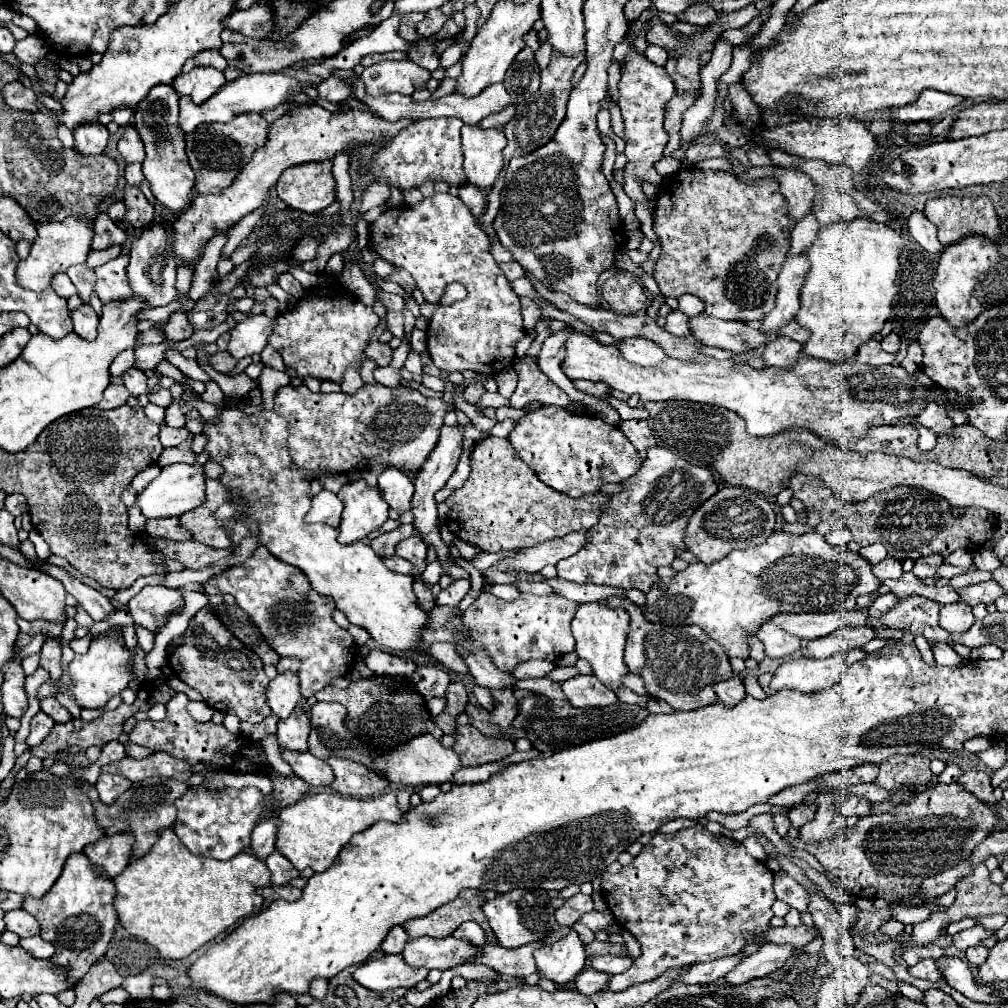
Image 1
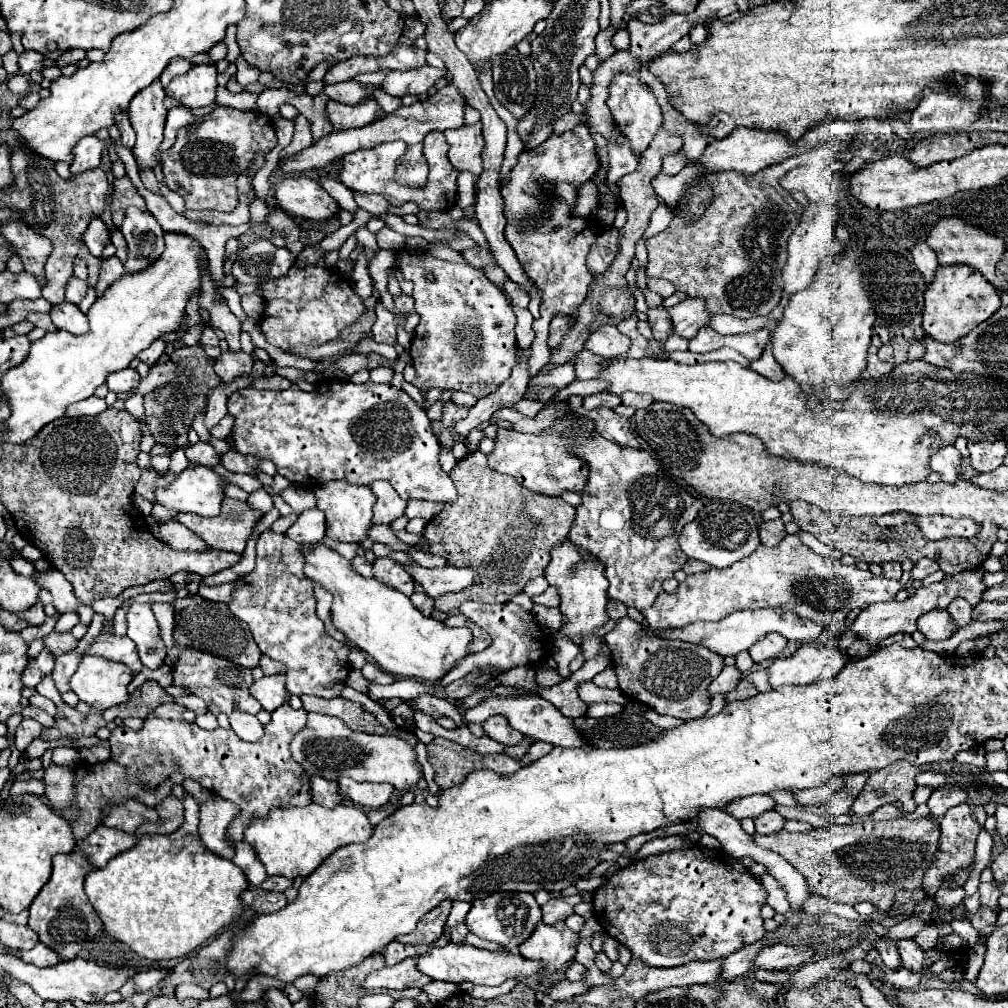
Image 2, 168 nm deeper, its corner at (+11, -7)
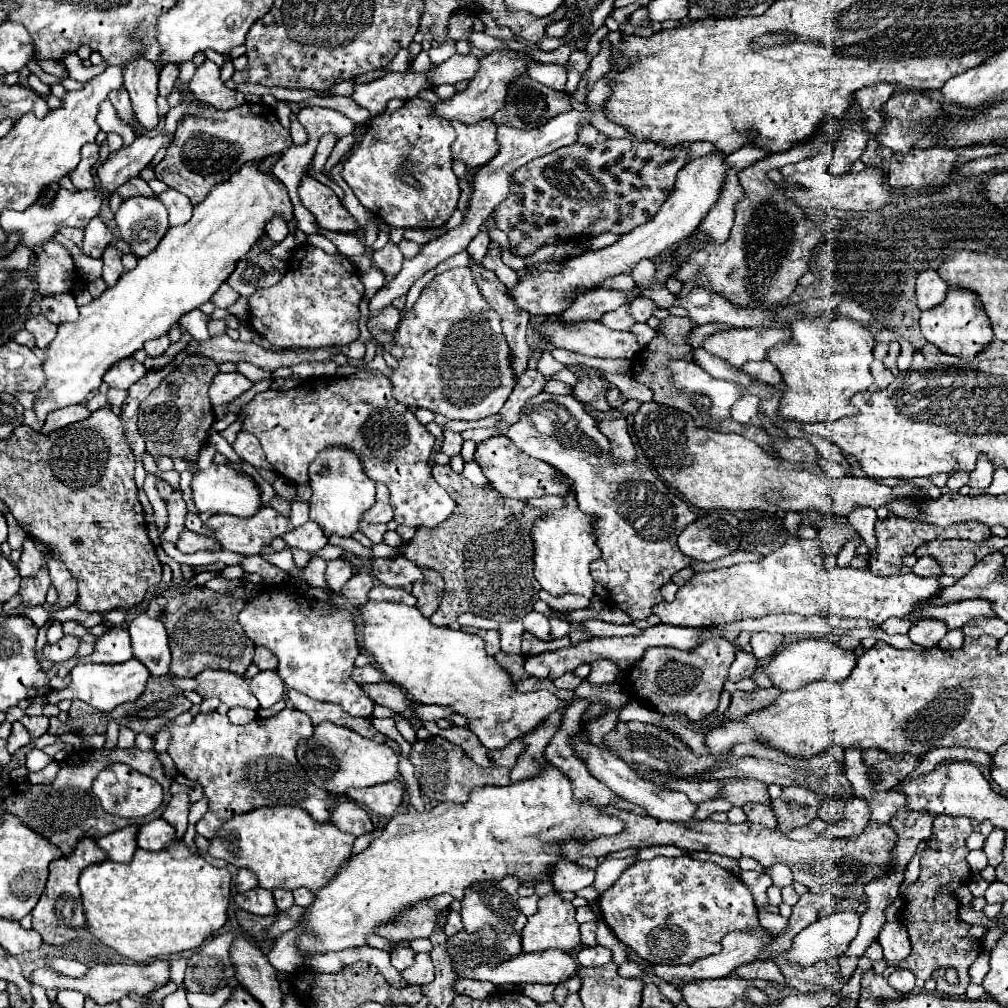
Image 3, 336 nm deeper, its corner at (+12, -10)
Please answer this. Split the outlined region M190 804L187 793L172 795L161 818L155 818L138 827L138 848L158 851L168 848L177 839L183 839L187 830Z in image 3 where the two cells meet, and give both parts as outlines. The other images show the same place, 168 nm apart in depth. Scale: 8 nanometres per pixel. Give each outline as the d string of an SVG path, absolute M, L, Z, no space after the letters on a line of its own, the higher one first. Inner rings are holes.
M178 793L172 795L165 810L163 810L162 818L174 828L177 839L183 839L187 830L190 804L191 801L189 801L187 793Z
M162 817L140 825L136 834L138 848L144 850L158 851L168 848L176 840L174 828Z

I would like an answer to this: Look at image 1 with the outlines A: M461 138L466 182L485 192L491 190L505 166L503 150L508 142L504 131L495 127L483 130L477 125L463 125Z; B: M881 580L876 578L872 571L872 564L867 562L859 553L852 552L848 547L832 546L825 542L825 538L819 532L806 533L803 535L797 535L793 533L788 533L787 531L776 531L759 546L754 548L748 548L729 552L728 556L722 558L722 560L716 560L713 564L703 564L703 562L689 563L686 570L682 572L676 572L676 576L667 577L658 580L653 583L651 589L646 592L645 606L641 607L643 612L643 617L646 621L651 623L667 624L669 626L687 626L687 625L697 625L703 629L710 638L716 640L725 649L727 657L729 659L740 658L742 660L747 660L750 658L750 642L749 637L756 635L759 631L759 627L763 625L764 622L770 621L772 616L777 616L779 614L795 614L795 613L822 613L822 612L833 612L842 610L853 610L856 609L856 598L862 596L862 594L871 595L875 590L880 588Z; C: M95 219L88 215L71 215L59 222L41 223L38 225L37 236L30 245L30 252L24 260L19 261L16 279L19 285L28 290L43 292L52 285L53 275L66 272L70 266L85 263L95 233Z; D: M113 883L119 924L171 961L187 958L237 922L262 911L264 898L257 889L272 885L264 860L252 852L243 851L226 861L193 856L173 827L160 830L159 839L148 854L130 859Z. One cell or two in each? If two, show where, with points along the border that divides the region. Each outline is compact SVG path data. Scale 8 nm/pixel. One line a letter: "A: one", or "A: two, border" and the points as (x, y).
A: one
B: one
C: one
D: one

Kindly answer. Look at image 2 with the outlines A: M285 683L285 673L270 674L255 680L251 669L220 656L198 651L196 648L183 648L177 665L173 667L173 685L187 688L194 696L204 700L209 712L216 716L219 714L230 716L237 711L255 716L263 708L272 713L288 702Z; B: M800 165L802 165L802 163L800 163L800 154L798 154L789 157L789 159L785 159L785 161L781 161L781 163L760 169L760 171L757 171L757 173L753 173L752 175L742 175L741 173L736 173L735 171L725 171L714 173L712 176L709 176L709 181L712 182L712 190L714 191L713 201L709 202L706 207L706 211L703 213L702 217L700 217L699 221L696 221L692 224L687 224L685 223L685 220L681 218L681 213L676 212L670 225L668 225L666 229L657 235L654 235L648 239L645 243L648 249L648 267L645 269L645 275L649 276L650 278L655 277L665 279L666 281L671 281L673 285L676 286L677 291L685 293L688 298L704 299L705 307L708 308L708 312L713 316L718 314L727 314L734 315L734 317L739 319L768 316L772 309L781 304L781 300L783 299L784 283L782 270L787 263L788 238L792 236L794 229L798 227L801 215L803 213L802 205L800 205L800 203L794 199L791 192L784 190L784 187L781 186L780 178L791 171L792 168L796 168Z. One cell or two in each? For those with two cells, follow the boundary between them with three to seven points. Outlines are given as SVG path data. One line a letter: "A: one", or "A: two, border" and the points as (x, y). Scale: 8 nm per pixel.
A: two, border (255, 680), (248, 690), (263, 707)
B: one

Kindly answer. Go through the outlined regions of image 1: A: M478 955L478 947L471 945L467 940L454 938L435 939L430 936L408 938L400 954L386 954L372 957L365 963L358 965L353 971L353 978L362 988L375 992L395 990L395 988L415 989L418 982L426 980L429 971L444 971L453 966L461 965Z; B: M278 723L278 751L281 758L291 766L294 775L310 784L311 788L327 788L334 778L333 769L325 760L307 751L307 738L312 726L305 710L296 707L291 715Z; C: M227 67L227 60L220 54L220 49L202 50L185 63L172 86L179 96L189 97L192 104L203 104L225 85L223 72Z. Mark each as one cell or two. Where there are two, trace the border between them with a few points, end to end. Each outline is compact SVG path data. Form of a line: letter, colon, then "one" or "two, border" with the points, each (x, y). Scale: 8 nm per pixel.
A: two, border (400, 953), (401, 957), (411, 966), (421, 966), (428, 971)
B: two, border (280, 747), (293, 750), (306, 751)
C: two, border (182, 73), (195, 66), (214, 67), (222, 73)

